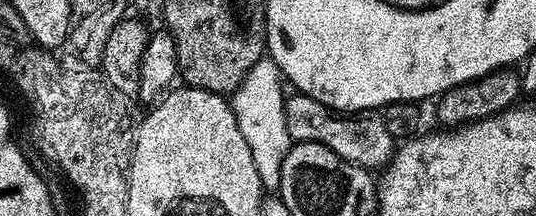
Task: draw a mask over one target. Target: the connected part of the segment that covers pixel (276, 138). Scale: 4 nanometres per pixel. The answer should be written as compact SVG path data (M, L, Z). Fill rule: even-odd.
M263 57L252 65L252 69L244 77L238 90L233 92L232 106L234 116L240 125L240 133L244 133L244 141L248 141L248 149L252 149L252 161L256 161L256 173L260 173L263 188L277 188L282 172L284 157L290 152L292 140L286 124L287 96L282 95L284 76L274 60Z

